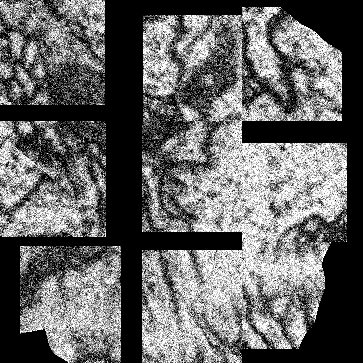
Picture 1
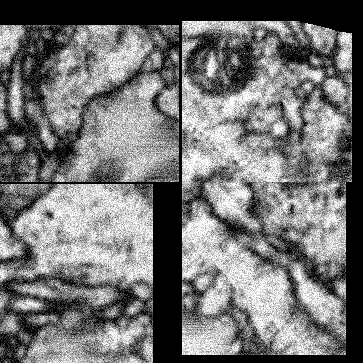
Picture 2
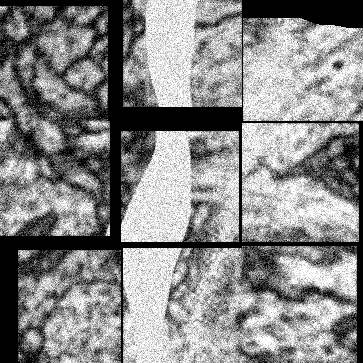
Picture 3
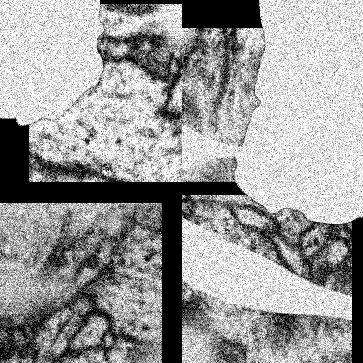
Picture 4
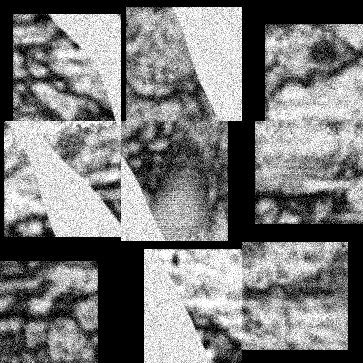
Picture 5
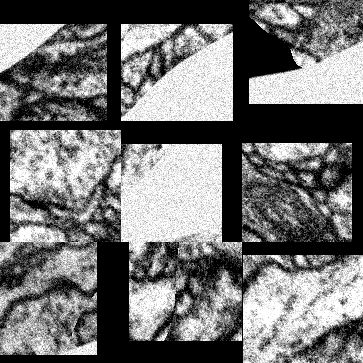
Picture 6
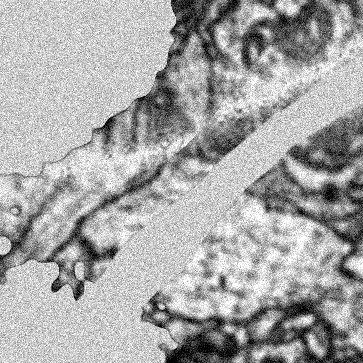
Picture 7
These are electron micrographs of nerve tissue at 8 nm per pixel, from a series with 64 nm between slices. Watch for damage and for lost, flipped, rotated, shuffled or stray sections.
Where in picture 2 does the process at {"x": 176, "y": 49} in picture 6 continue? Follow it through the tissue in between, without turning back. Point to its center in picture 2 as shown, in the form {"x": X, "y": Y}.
{"x": 215, "y": 303}

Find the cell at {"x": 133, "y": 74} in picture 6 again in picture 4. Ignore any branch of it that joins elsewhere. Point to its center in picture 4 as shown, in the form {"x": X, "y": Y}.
{"x": 96, "y": 328}

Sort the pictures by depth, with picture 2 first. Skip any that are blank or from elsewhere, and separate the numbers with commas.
2, 7, 4, 1, 3, 5, 6

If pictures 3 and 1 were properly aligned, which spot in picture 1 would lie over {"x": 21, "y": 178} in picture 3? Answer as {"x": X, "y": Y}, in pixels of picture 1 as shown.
{"x": 111, "y": 302}

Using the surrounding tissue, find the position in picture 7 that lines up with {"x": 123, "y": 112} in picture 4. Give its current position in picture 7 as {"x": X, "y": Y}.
{"x": 314, "y": 258}

